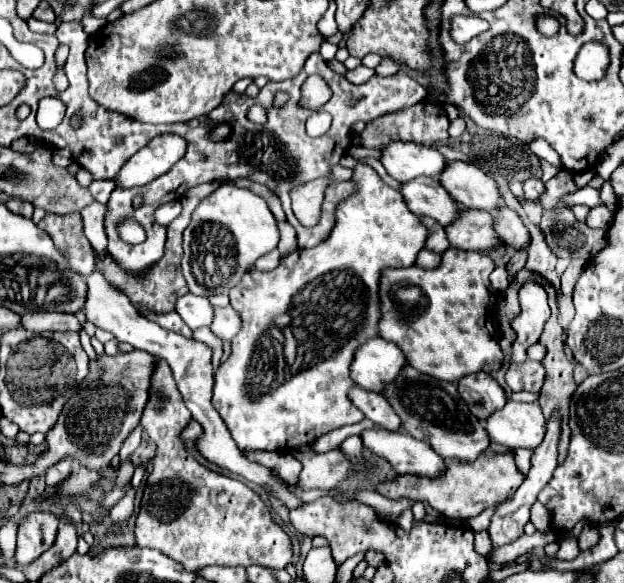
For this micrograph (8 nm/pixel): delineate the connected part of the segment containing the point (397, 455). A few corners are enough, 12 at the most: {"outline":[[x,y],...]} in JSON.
{"outline":[[384,428],[362,442],[398,474],[438,478],[444,458],[430,444]]}

